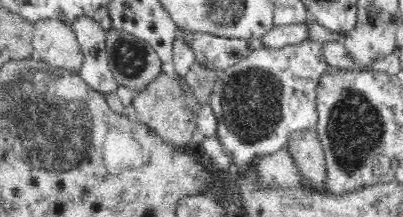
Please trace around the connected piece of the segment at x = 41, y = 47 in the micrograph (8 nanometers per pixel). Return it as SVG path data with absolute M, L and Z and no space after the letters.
M43 17L35 22L34 53L52 67L80 70L85 53L71 22L61 17Z

